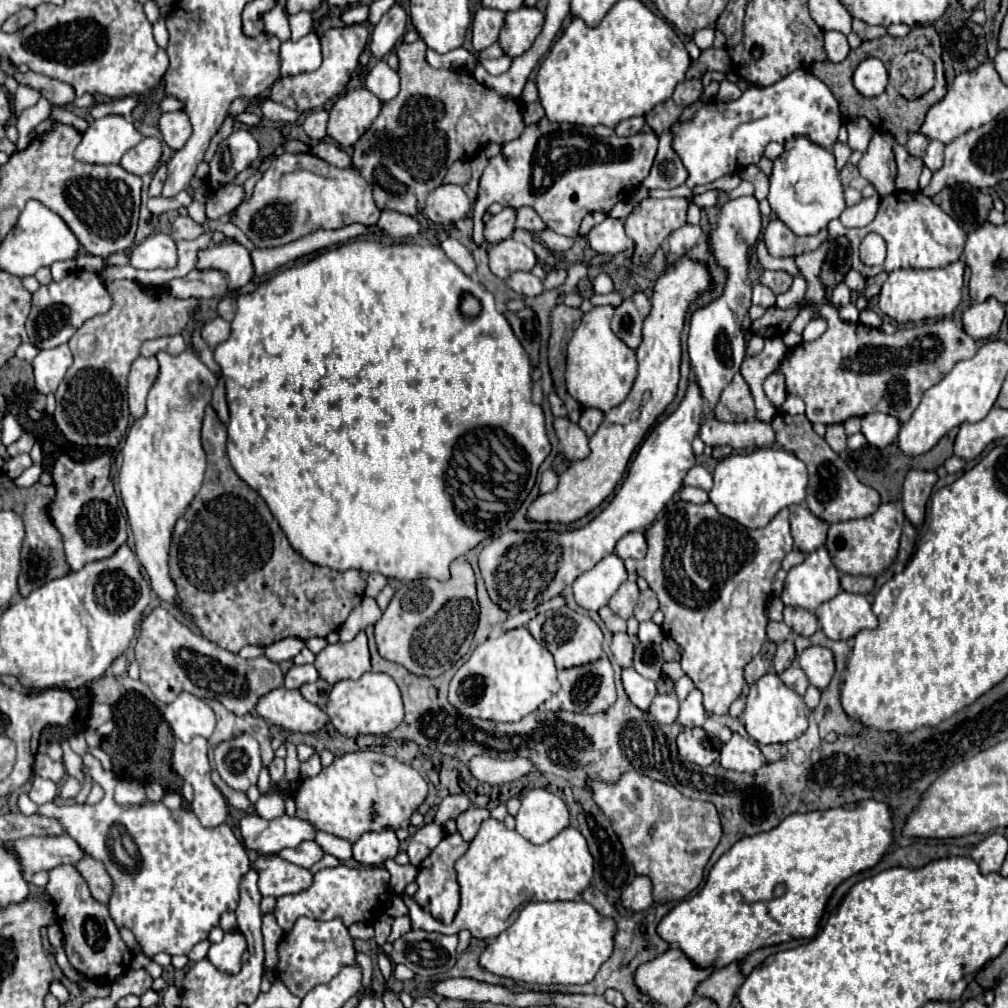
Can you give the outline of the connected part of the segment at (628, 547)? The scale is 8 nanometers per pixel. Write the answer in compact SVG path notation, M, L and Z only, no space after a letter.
M630 532L616 544L614 552L622 560L628 560L628 558L644 558L646 550L648 550L648 542L644 532Z

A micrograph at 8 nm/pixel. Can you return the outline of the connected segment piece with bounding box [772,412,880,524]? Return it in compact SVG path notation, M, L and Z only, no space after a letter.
M778 412L772 420L772 426L776 432L776 442L784 450L794 452L808 468L810 482L808 482L808 492L806 492L806 504L814 516L818 516L820 520L828 524L836 524L844 520L866 518L878 510L880 494L856 478L856 474L848 468L848 464L826 444L822 436L818 436L812 430L812 424L804 414L790 416L790 414Z

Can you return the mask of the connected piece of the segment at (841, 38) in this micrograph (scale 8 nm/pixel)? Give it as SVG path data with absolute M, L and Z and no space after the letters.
M826 32L824 40L826 40L824 46L826 46L826 54L830 62L842 62L848 56L850 46L842 32Z

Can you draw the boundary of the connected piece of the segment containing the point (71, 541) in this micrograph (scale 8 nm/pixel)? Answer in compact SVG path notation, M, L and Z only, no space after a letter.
M62 454L52 468L58 494L50 516L64 538L64 552L72 570L80 570L86 562L102 560L114 554L114 550L128 538L128 524L122 508L118 506L118 496L110 480L110 464L110 456L100 456L88 462L74 462Z

